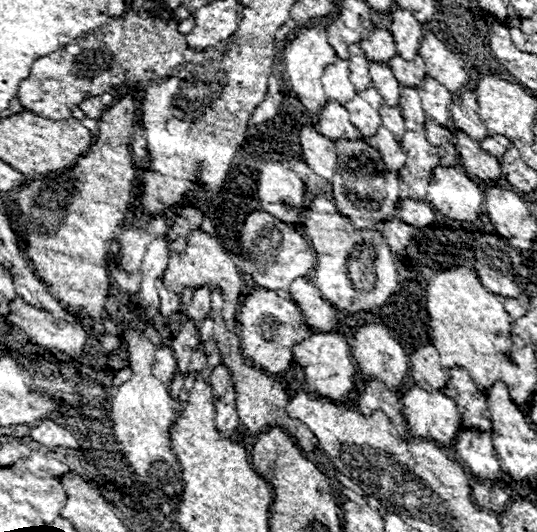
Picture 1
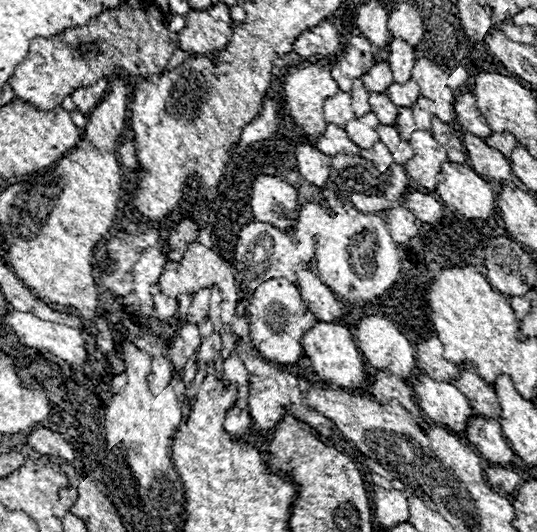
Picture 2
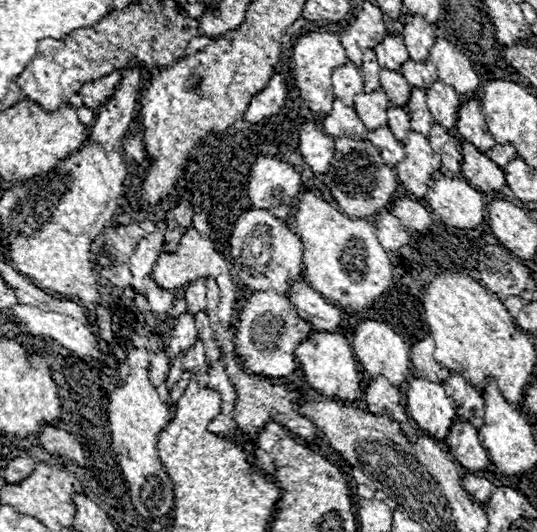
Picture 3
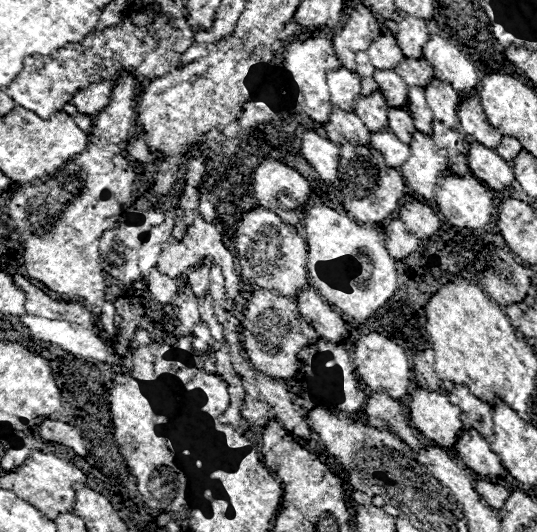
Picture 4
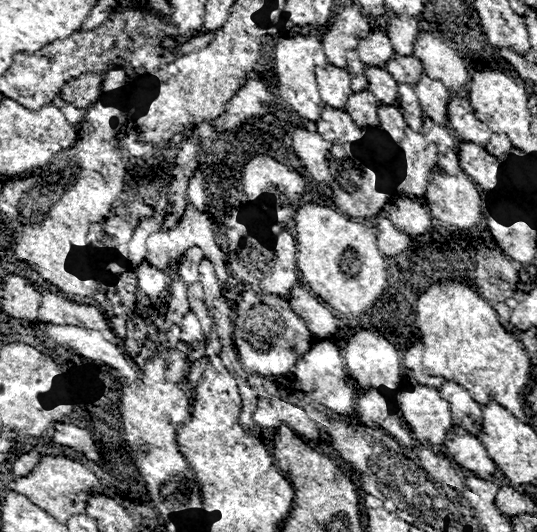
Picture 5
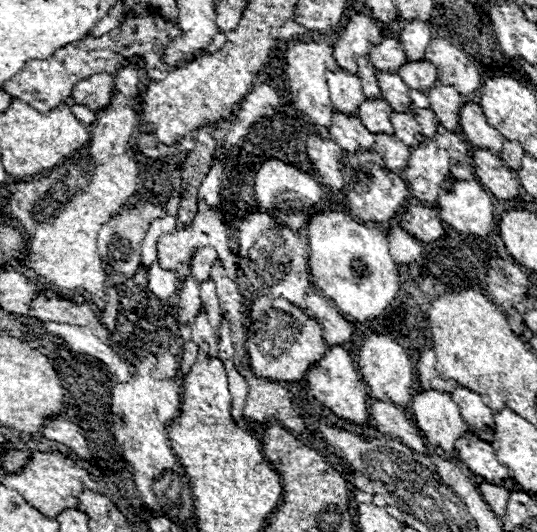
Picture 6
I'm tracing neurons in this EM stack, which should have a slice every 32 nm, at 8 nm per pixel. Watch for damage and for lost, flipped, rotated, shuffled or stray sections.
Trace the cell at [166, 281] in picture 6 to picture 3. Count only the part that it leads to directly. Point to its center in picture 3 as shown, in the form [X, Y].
[161, 303]

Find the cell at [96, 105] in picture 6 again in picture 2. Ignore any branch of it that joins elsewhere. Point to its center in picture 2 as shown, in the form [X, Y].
[86, 99]

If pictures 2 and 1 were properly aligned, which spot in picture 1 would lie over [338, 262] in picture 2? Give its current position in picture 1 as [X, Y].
[339, 278]

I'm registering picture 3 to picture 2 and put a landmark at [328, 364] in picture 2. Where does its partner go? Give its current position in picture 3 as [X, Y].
[321, 374]

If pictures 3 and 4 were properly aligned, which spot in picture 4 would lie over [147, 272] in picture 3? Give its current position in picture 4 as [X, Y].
[152, 266]

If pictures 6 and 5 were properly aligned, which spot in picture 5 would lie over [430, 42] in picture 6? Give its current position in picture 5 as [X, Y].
[419, 38]

